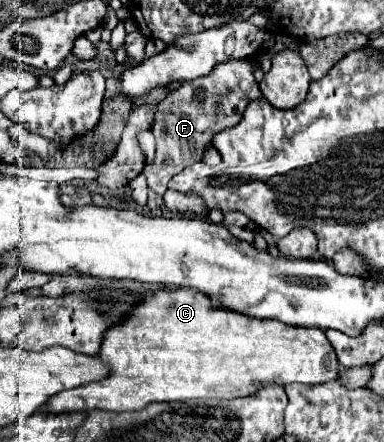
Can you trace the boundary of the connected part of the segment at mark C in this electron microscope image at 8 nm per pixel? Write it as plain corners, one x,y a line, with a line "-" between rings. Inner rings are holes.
188,287
146,293
128,321
104,335
100,359
110,365
106,379
54,395
44,411
136,411
154,401
236,399
270,381
314,385
334,381
340,373
322,329
292,329
280,321
244,317
214,307
206,293

